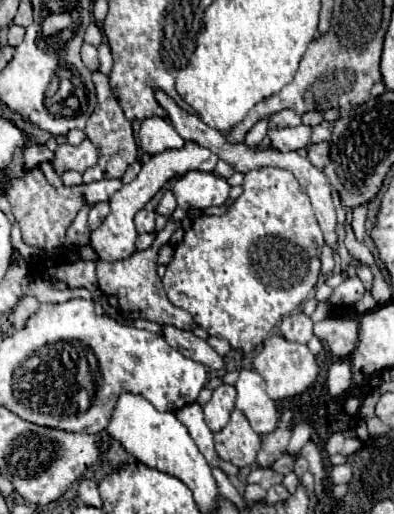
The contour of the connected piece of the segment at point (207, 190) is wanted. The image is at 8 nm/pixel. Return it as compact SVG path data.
M189 171L175 181L173 195L177 199L177 209L171 217L183 221L191 211L223 205L229 197L229 189L227 179L217 179L213 173Z

